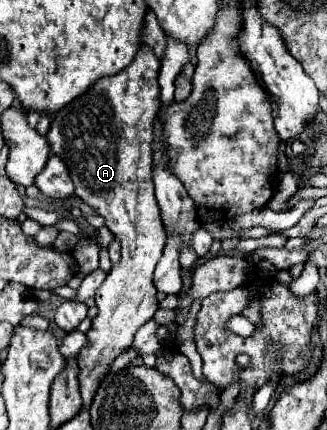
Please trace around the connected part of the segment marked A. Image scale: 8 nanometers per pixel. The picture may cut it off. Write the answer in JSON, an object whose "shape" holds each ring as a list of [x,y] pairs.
{"shape":[[[141,45],[137,57],[133,59],[131,67],[125,67],[113,77],[99,79],[85,95],[71,101],[65,109],[57,111],[51,121],[51,129],[45,135],[51,153],[57,155],[65,167],[69,169],[69,177],[75,185],[75,195],[85,201],[89,207],[97,209],[97,213],[105,219],[107,229],[113,233],[113,237],[121,243],[121,261],[115,263],[107,275],[107,279],[101,283],[101,287],[95,293],[97,303],[97,317],[93,319],[93,327],[87,331],[87,347],[79,351],[79,387],[83,397],[83,409],[87,409],[99,389],[101,379],[109,373],[111,363],[125,353],[133,345],[133,337],[137,329],[147,323],[157,307],[157,291],[153,289],[153,271],[157,261],[161,259],[167,233],[161,221],[161,211],[155,199],[153,191],[153,123],[159,113],[161,101],[159,101],[159,65],[161,61],[155,57],[155,53]]]}

